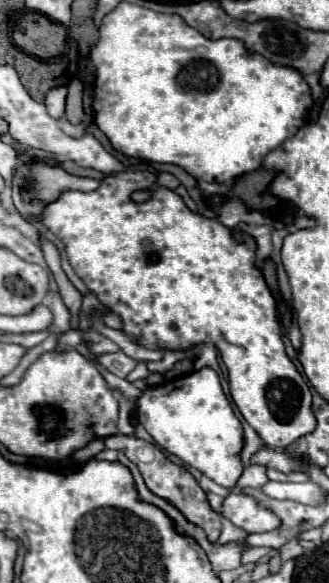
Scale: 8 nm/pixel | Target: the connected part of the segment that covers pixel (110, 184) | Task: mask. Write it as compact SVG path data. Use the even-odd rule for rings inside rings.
M151 171L109 173L91 193L63 191L41 211L41 221L63 241L67 259L87 289L101 305L121 317L123 333L137 345L161 351L187 351L201 343L213 343L227 365L235 405L265 445L287 447L313 431L311 389L285 353L277 301L255 263L257 243L253 237L193 213L175 191L159 185L157 175ZM135 191L149 191L151 197L135 203L131 199Z

